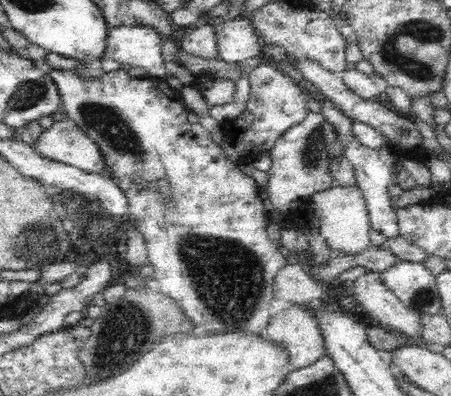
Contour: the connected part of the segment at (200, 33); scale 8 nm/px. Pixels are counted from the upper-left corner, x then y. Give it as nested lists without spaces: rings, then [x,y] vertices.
[[[210,22],[186,32],[181,41],[182,50],[205,60],[219,59],[217,36]]]

